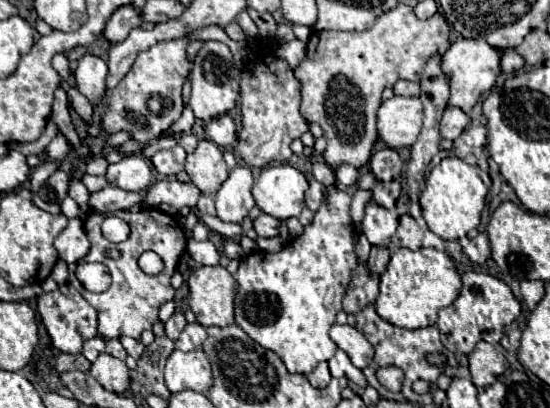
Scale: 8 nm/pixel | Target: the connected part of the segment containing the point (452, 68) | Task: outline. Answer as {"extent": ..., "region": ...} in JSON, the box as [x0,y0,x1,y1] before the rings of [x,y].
{"extent":[441,37,501,113],"region":[[[457,37],[441,59],[441,71],[449,77],[449,89],[451,89],[447,107],[459,107],[465,113],[469,113],[477,103],[477,99],[495,85],[495,79],[499,75],[499,59],[501,53],[489,43],[483,43],[483,39]]]}

